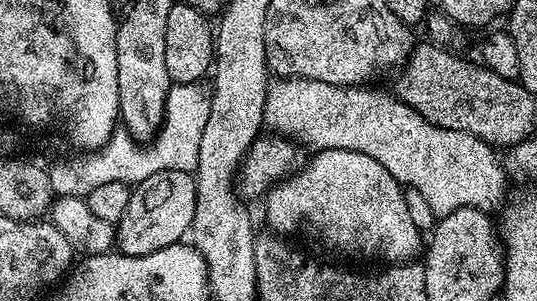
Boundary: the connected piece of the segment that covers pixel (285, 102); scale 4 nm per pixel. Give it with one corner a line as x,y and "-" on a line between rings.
285,76
275,78
268,83
267,97
265,98
265,114
263,115
264,125
272,133
288,137
300,145
312,144
312,149
332,148
333,150
353,150
357,154
369,154
369,158
373,158
373,162
381,162
381,166
385,166
385,170
389,170
389,174
393,174
393,178
398,184
402,184
404,189
416,192
421,199
427,203
429,211
435,215
435,218
442,218
453,214
453,210
461,210
462,208
480,208
482,212
488,214
494,213
494,208
497,204
504,203
503,195
507,192
507,180
509,181
508,173
505,171
504,161
501,159
492,145
487,144
481,138
477,138
468,132
461,130
445,130
441,126
437,126
433,122
429,122
425,118
421,118
421,114
417,114
417,110
413,110
413,106
409,106
398,96
387,92
374,92
371,86
344,86
341,84
330,84
329,82
321,82
320,80
310,80
304,76

